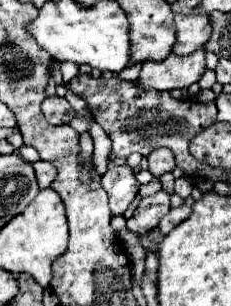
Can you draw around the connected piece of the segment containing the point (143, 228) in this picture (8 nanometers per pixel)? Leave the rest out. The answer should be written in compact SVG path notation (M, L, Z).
M161 189L159 193L141 199L141 203L139 203L139 207L135 209L133 217L127 221L127 229L133 231L133 233L137 233L137 235L143 235L143 233L147 233L149 229L157 227L157 223L161 221L161 217L167 215L169 209L171 209L169 197L171 197L171 195Z

